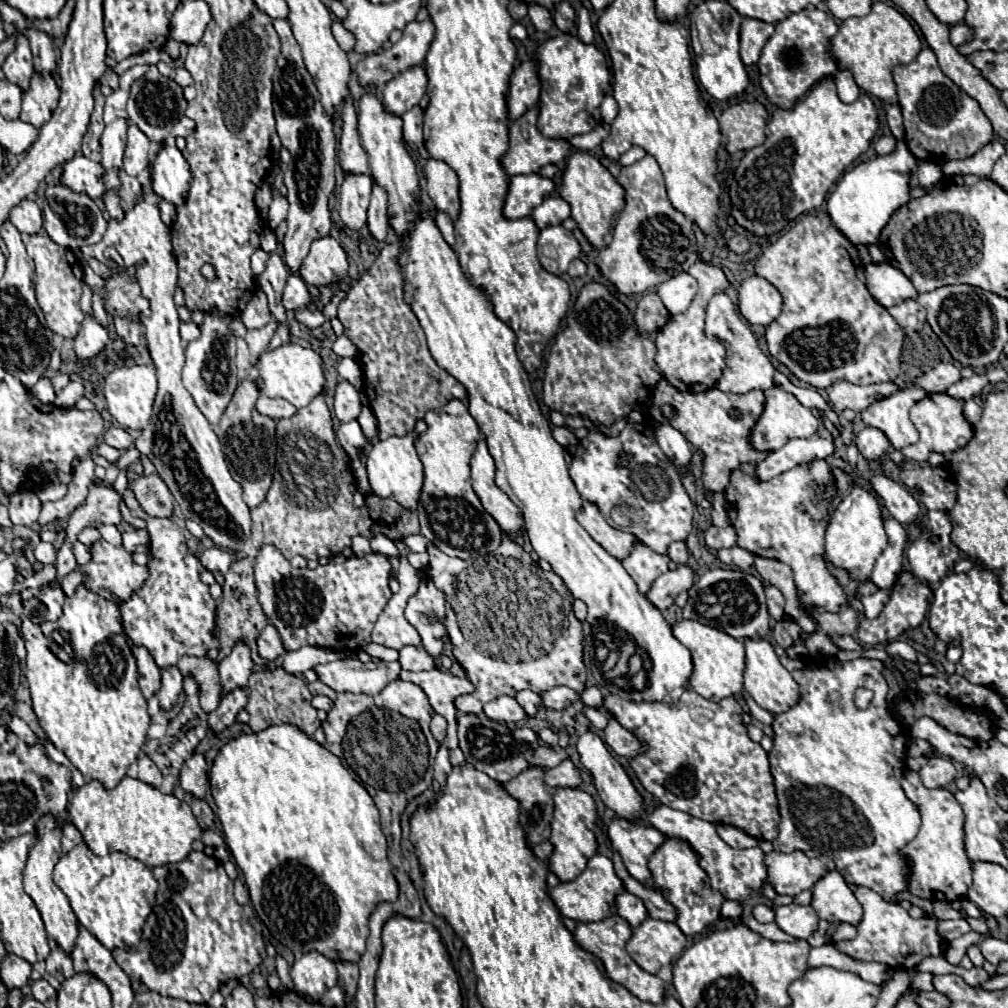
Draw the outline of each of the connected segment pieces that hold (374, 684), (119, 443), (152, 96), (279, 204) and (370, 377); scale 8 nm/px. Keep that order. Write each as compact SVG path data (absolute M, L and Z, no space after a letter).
M358 658L334 660L328 664L320 664L314 668L318 678L328 684L336 692L352 692L352 694L380 694L386 684L398 680L400 662L362 662Z
M110 428L104 434L104 442L114 446L114 448L130 448L134 444L134 438L124 430L124 428Z
M150 66L150 70L142 78L134 80L134 84L130 86L126 114L160 148L166 142L166 138L170 136L172 126L184 116L186 106L188 106L188 102L182 94L182 86L176 84L172 78L162 76L156 66Z
M274 194L274 204L270 204L270 208L268 208L268 218L266 218L268 228L274 230L274 228L286 218L286 210L288 210L286 200L280 198L278 194Z
M400 242L382 246L376 262L348 288L346 298L338 304L338 320L344 324L344 336L348 336L358 348L358 360L364 370L364 392L368 396L370 410L376 416L380 440L404 436L414 428L418 418L432 408L440 408L446 400L458 398L464 400L464 404L468 400L466 388L430 356L424 330L420 328L418 318L414 318L410 306L402 300L404 286L398 266L400 252Z

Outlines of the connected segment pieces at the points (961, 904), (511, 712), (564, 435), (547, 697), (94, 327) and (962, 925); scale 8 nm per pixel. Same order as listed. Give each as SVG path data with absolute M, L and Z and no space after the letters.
M958 900L958 902L952 904L952 908L958 910L958 912L964 912L970 918L980 918L980 910L970 900Z
M502 696L488 702L484 706L484 714L498 722L522 722L528 716L526 710L516 702L516 698L510 696Z
M554 428L554 438L562 446L570 446L570 444L576 444L578 442L576 440L576 434L572 430L568 430L568 428Z
M556 686L542 694L542 702L552 710L564 710L580 700L580 694L568 686Z
M86 316L84 324L74 338L74 352L80 362L88 362L94 358L108 342L108 332L94 320L94 316Z
M964 918L958 920L938 920L938 934L942 940L954 940L966 932L970 932L970 924Z

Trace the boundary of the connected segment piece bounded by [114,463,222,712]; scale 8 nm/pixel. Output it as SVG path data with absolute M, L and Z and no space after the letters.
M134 463L120 472L114 486L124 492L126 506L140 518L148 522L150 534L150 552L152 558L148 560L146 568L150 576L144 580L142 588L132 592L128 600L122 602L122 626L134 646L144 646L158 668L176 666L184 676L196 680L200 690L200 706L204 712L210 712L218 706L222 698L220 674L218 664L208 658L208 646L214 640L216 628L216 602L208 592L208 586L200 580L202 564L200 560L188 550L184 534L180 526L172 518L146 518L142 514L138 502L130 494L127 485L127 471L143 470L141 463Z

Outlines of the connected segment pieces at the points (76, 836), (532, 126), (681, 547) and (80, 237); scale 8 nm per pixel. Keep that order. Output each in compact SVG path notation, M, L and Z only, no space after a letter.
M66 822L66 824L64 824L64 836L62 836L62 852L66 852L66 850L70 850L72 846L76 846L80 840L82 840L80 830L78 830L74 824Z
M538 106L528 108L520 118L516 118L510 124L510 150L502 158L502 166L508 172L508 176L538 172L546 164L564 162L564 158L570 154L570 142L568 140L562 140L562 138L556 140L556 138L542 136L536 122L538 122Z
M672 542L672 544L668 546L668 556L670 556L670 560L674 560L676 564L686 564L686 562L688 562L686 542Z
M54 182L48 184L44 190L44 230L46 234L60 246L66 248L78 248L78 246L88 246L94 242L102 240L102 234L106 232L106 220L102 216L100 206L96 204L96 200L92 200L86 194L74 192L72 188L68 188L62 182Z

